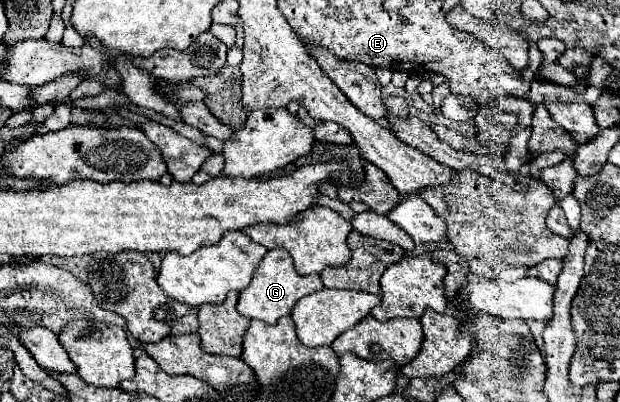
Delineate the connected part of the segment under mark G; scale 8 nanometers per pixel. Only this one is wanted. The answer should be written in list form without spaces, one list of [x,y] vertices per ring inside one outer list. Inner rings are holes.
[[[273,248],[269,250],[263,260],[259,262],[259,266],[253,272],[251,284],[239,292],[239,302],[237,302],[237,310],[239,314],[247,316],[247,318],[257,318],[257,320],[265,320],[267,324],[275,324],[281,316],[289,314],[293,310],[293,306],[307,294],[317,292],[323,288],[323,282],[317,274],[311,276],[299,276],[295,272],[293,266],[293,258],[287,254],[287,250],[283,248]]]

